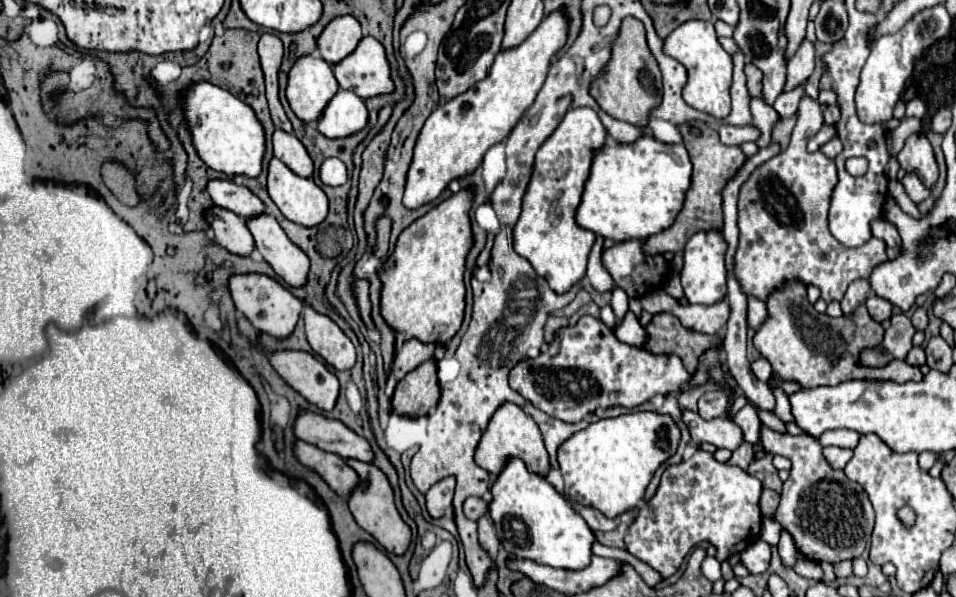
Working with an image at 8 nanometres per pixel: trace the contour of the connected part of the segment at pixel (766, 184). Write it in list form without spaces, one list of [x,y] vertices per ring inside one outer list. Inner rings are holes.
[[[803,96],[797,124],[787,150],[761,164],[741,186],[739,194],[739,246],[735,254],[737,280],[745,294],[761,300],[785,280],[801,278],[821,290],[825,302],[841,300],[847,286],[857,278],[867,278],[871,270],[887,260],[885,242],[871,238],[859,248],[841,246],[827,228],[829,194],[837,184],[835,162],[823,152],[807,152],[807,140],[823,126],[823,112],[817,100]]]

